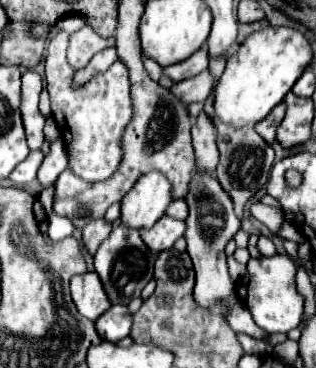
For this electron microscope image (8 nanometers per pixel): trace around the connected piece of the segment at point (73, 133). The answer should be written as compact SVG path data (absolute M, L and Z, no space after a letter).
M61 31L49 39L49 49L45 57L45 81L51 97L53 119L61 131L69 153L69 167L75 175L85 181L107 181L117 173L123 161L121 137L133 119L133 101L131 101L131 81L129 71L121 61L115 62L105 73L93 77L81 87L73 85L75 69L67 61L71 33Z

